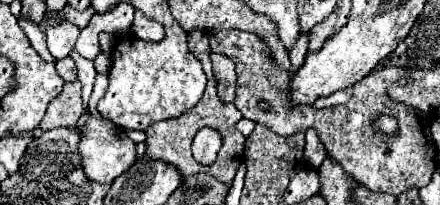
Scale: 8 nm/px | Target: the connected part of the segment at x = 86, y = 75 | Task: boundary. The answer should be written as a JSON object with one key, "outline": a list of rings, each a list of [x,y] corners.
{"outline":[[[72,52],[70,58],[72,58],[72,60],[76,62],[76,66],[78,66],[78,80],[80,80],[80,84],[82,84],[82,100],[84,100],[84,106],[86,106],[86,104],[88,104],[88,98],[90,98],[90,94],[92,94],[96,70],[94,70],[94,64],[92,64],[92,62],[76,56],[74,52]]]}

